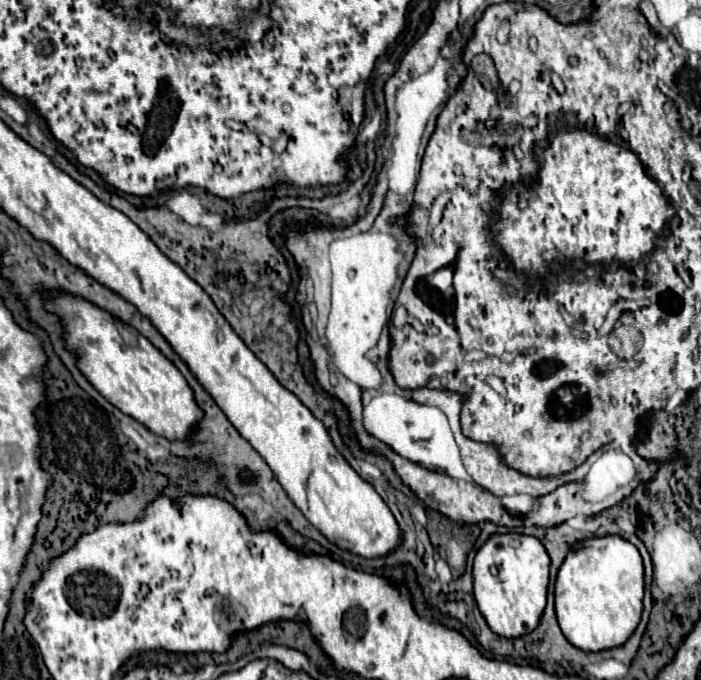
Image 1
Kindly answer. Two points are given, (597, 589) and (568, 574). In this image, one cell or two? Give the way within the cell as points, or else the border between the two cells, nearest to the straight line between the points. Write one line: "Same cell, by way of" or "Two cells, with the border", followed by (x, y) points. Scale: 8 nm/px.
Same cell, by way of (583, 596), (566, 580)

